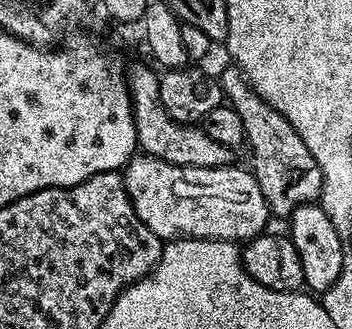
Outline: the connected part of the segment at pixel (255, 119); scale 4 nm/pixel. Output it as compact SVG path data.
M230 68L218 74L217 80L223 88L226 104L231 105L233 111L241 115L241 123L245 123L245 141L248 146L251 144L251 153L255 156L253 172L261 187L261 195L276 218L290 218L297 207L318 202L319 194L323 192L321 167L317 167L317 159L309 155L309 147L305 147L301 135L293 131L289 119L285 119L281 111L273 111L273 107L257 95L238 68Z

